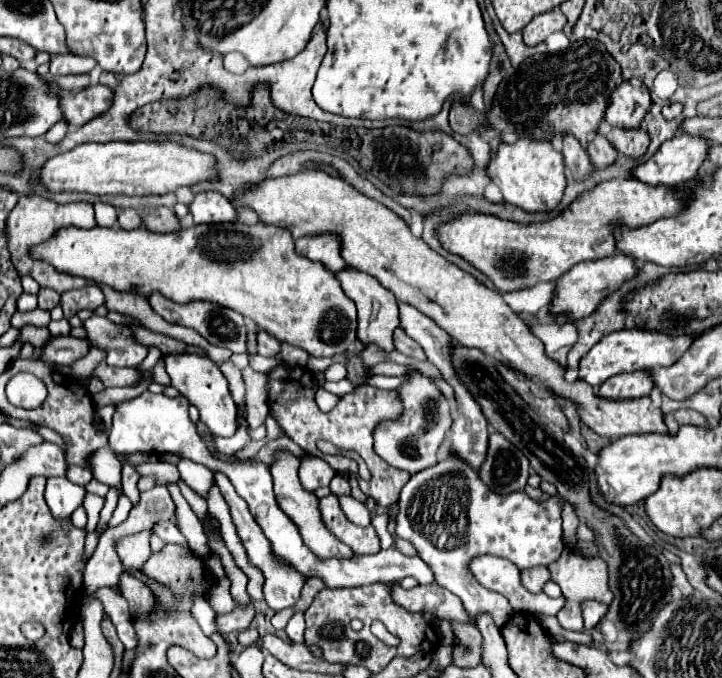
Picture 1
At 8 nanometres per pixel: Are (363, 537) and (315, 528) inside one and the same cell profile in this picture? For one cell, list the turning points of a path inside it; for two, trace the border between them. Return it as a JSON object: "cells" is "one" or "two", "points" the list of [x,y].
{"cells":"two","points":[[319,500],[320,512],[324,522],[327,524],[328,530],[335,534],[338,540],[352,548],[355,555]]}

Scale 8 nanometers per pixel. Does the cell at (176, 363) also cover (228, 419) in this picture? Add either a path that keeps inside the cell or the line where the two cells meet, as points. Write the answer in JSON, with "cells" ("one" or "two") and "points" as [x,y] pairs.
{"cells":"one","points":[[184,367],[197,386]]}

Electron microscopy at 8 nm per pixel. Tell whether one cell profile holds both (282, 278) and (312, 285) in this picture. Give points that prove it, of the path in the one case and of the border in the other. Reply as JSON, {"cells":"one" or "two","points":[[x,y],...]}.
{"cells":"one","points":[[289,294],[308,289]]}

